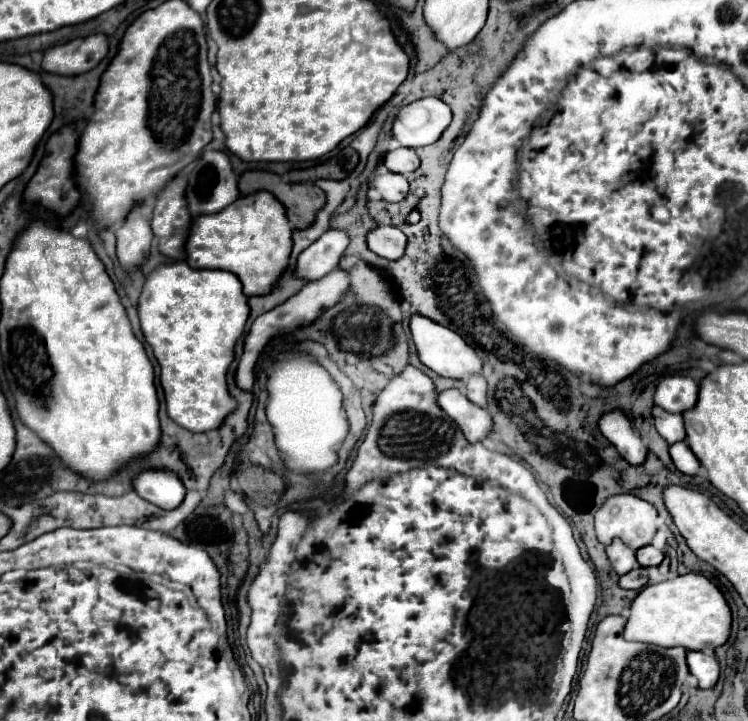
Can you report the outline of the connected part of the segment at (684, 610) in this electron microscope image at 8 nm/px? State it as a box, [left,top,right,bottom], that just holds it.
[625,574,731,650]

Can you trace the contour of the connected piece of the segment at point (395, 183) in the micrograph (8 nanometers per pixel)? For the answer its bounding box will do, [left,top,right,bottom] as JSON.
[373,172,409,202]

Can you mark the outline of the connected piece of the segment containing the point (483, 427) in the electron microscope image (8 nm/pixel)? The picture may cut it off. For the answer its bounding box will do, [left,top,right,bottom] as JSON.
[437,390,495,444]

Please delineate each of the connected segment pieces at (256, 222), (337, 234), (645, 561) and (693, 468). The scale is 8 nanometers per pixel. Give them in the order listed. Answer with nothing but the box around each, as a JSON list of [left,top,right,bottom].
[[187,190,293,296],[297,230,349,280],[637,546,663,568],[669,442,699,476]]

